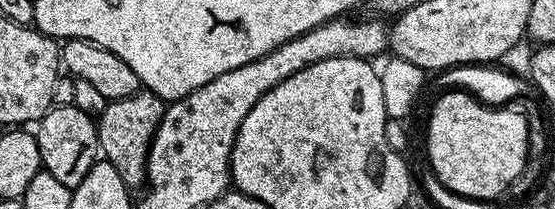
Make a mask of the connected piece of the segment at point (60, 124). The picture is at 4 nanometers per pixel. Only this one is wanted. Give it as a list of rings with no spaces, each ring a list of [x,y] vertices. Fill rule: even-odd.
[[[74,104],[51,107],[42,120],[37,122],[36,136],[43,170],[72,191],[80,187],[80,183],[84,183],[84,175],[88,175],[94,162],[99,160],[98,127],[95,118],[80,111]]]

